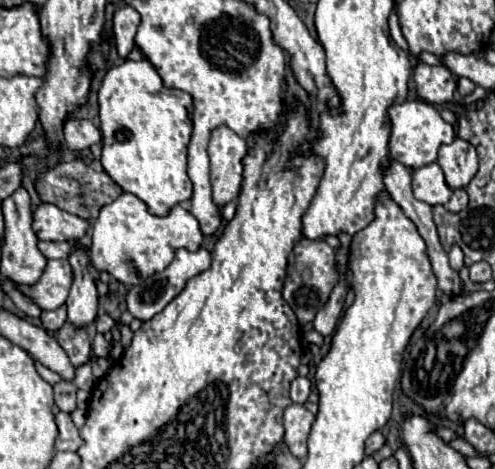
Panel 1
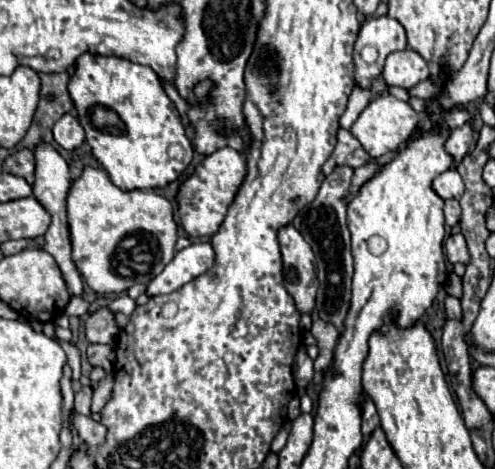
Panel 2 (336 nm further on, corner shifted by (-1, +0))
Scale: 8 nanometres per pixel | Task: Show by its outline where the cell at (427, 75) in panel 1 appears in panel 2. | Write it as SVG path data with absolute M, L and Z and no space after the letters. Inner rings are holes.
M414 50L392 52L384 64L384 80L388 86L412 88L422 80L430 78L428 62Z

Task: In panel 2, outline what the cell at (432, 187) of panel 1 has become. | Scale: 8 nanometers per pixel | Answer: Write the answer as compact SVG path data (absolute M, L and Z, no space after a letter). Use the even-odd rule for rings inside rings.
M446 170L446 172L442 172L440 176L434 178L432 188L442 200L448 200L448 198L458 200L464 192L464 182L462 182L462 178L456 170Z

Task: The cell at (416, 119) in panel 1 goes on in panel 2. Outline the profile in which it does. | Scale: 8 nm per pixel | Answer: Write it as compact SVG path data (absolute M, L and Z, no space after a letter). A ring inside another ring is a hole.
M392 94L380 96L376 100L372 100L358 116L358 120L354 122L354 126L350 128L350 132L360 140L360 144L364 146L364 150L372 156L372 158L380 158L386 152L394 152L400 148L400 144L406 144L408 138L412 136L412 132L418 128L418 114L414 112L414 108L408 102L402 102L398 98L394 98Z

